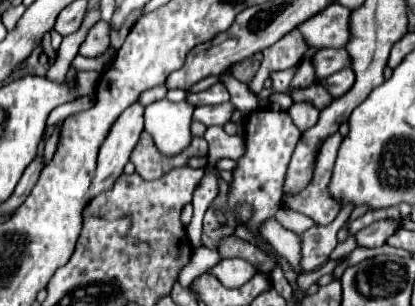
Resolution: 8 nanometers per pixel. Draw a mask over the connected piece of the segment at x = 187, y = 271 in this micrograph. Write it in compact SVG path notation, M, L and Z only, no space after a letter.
M193 246L191 260L179 272L181 286L191 286L191 282L195 280L195 276L201 276L201 274L209 272L219 262L221 262L221 256L217 252L213 252L209 248L203 248L203 246Z

